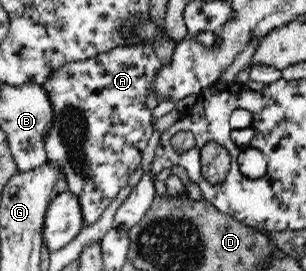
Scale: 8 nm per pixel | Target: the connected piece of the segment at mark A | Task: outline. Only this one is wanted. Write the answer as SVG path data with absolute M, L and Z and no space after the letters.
M118 46L86 60L65 62L54 69L46 82L40 85L52 105L52 126L43 140L45 163L59 168L66 181L67 191L78 197L81 217L86 227L102 216L102 212L118 196L118 192L128 186L132 173L141 166L142 154L155 129L147 98L162 66L164 64L153 47Z

